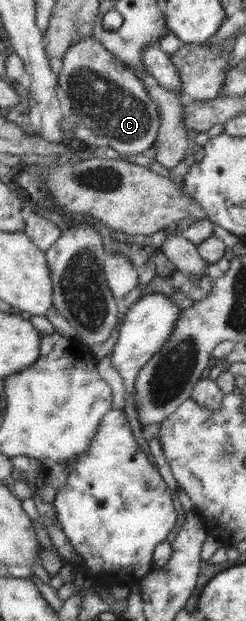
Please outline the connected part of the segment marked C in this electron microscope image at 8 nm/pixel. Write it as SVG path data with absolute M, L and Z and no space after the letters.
M94 37L71 44L62 57L57 84L69 98L74 116L95 135L107 138L107 146L119 154L150 154L160 128L157 103L145 91L143 81Z

